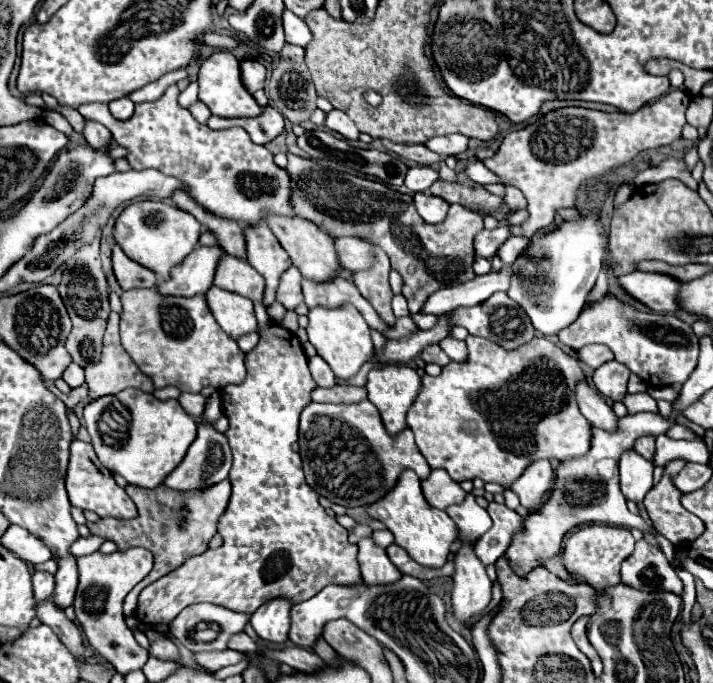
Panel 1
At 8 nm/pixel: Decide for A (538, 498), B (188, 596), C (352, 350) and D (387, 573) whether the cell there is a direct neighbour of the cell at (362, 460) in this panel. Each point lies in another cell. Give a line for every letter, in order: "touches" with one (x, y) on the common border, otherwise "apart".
A: apart
B: touches (304, 475)
C: apart
D: apart

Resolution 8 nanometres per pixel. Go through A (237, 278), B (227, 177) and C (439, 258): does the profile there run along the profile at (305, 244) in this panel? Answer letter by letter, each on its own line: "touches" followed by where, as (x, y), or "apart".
A: apart
B: touches (278, 215)
C: touches (316, 225)

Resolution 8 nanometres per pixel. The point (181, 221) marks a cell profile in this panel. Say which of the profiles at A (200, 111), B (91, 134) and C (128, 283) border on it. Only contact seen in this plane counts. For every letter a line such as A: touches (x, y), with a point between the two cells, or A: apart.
A: apart
B: apart
C: touches (136, 261)

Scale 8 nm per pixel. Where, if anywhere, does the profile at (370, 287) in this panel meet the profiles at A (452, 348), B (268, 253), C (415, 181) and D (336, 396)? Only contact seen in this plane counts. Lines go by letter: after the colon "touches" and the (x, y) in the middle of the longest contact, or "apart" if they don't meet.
A: apart
B: apart
C: apart
D: apart

